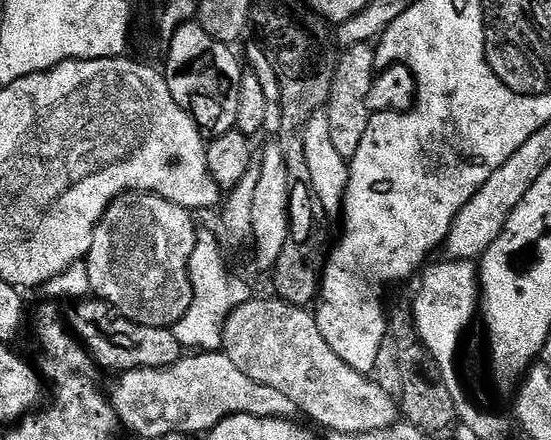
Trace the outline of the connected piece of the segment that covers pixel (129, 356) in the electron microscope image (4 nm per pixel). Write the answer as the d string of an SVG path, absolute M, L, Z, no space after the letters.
M83 298L74 306L75 313L69 319L74 335L96 361L99 359L105 367L115 368L116 373L127 372L130 368L168 368L181 358L181 347L170 328L133 323L98 298Z

